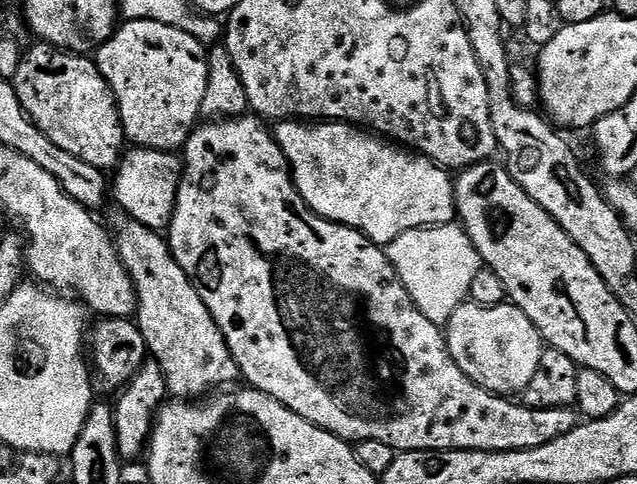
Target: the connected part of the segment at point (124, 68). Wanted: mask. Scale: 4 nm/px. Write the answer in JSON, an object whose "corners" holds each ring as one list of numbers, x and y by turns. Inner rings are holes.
{"corners":[[125,20,113,37,97,49,95,63,101,71,101,77,115,94,121,125,125,128,125,139,130,145,171,153,184,149,189,135,198,127,203,94,207,94,209,53,206,45,191,38,191,34,183,29,167,26,163,22]]}

